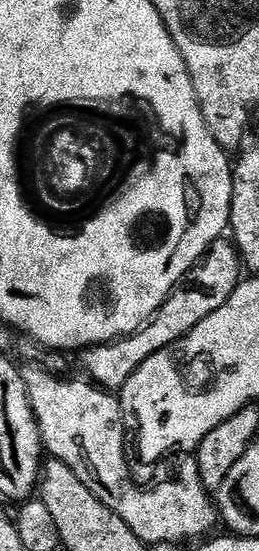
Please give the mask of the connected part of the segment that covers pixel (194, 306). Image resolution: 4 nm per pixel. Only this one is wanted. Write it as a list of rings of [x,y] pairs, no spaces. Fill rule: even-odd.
[[[225,237],[214,241],[201,262],[190,269],[189,274],[178,283],[177,288],[167,297],[167,301],[157,310],[147,329],[112,343],[102,343],[99,347],[86,347],[80,352],[81,363],[90,375],[88,378],[101,389],[108,389],[113,393],[120,392],[138,365],[147,361],[147,357],[179,342],[189,331],[195,329],[195,325],[199,325],[201,321],[211,317],[215,309],[222,307],[231,297],[231,293],[235,293],[237,284],[242,282],[241,271],[243,272],[243,264],[236,246]]]

